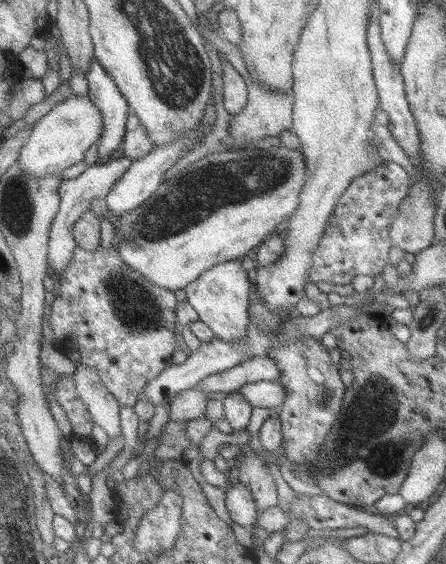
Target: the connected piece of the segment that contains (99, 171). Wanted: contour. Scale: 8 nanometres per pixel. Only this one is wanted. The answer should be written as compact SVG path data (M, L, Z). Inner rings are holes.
M119 158L113 159L110 162L102 165L91 165L74 179L62 180L57 186L57 195L59 195L59 205L57 213L53 216L53 221L48 234L48 243L46 246L46 261L51 267L52 271L48 273L49 277L54 281L61 277L61 270L69 264L71 254L76 247L72 239L72 226L74 221L83 213L89 210L91 200L103 199L107 196L109 188L115 181L121 178L121 175L126 171L130 165L127 159Z

